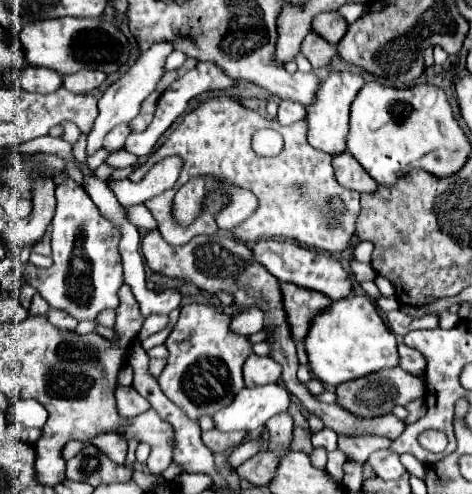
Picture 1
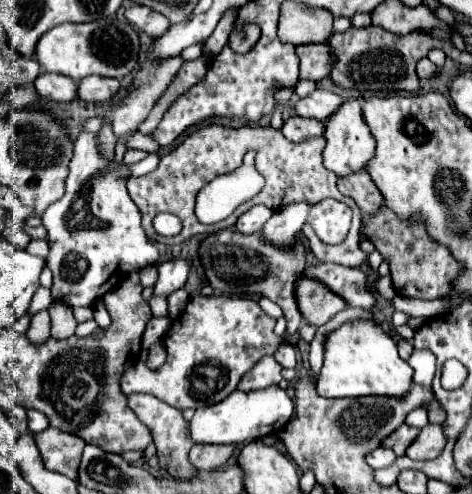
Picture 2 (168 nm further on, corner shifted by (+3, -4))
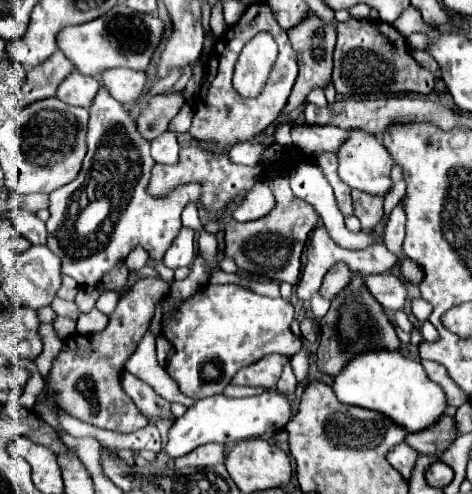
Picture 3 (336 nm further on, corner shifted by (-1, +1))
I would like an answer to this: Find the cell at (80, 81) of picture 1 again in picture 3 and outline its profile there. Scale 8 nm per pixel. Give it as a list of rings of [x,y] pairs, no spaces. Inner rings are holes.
[[[116,67],[108,69],[102,73],[102,85],[112,91],[112,97],[120,103],[136,103],[146,85],[146,73],[144,71],[134,71],[126,67]]]

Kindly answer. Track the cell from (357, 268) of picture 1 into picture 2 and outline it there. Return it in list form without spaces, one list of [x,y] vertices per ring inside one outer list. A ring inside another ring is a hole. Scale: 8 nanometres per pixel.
[[[380,276],[380,278],[376,278],[376,280],[374,280],[374,284],[372,284],[372,288],[374,288],[374,292],[376,292],[376,294],[382,294],[382,296],[384,296],[384,298],[388,298],[388,300],[392,300],[392,298],[394,298],[394,294],[396,294],[396,290],[394,290],[394,286],[392,286],[390,276]]]

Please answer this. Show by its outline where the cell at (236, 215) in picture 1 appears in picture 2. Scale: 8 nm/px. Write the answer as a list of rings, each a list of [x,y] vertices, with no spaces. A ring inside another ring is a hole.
[[[262,204],[258,206],[252,206],[250,210],[246,210],[238,222],[236,222],[236,230],[242,232],[242,234],[248,234],[248,232],[260,232],[262,224],[272,216],[274,212],[270,208],[264,208]]]

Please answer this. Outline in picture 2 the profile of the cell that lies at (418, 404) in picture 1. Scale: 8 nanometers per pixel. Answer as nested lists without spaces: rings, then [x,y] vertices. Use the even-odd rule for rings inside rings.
[[[428,424],[420,430],[420,434],[408,446],[406,456],[414,458],[414,460],[430,460],[434,456],[440,456],[444,444],[446,444],[446,440],[444,440],[442,428],[438,424]]]

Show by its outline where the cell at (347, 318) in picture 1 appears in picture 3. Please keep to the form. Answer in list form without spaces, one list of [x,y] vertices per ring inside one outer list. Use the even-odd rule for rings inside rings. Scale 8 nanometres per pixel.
[[[374,351],[358,355],[352,365],[344,369],[332,383],[336,397],[354,407],[378,411],[394,425],[400,425],[406,433],[416,433],[432,427],[446,413],[446,395],[438,383],[434,383],[422,363],[412,361],[396,351]]]

